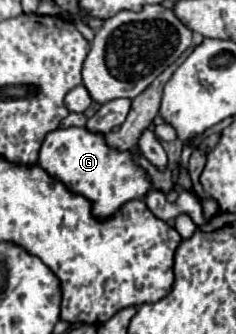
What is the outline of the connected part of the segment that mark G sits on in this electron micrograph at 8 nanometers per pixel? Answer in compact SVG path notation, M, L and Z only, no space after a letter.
M57 128L49 132L39 150L39 166L65 184L67 190L91 202L91 214L99 222L109 220L131 200L143 200L151 190L147 172L133 160L129 150L111 148L105 136L87 128Z

